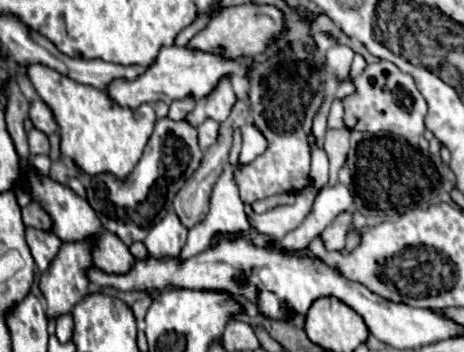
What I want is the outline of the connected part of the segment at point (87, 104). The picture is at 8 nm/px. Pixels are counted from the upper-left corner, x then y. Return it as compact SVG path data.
M28 64L26 74L34 84L38 96L54 114L60 130L62 156L74 160L90 176L98 172L112 172L118 178L124 178L132 172L156 122L156 114L150 104L142 104L138 110L122 108L116 100L110 100L104 90L78 84L42 64Z

